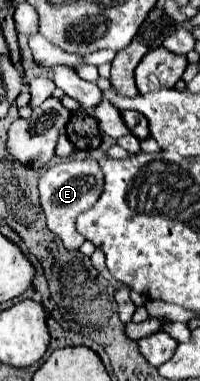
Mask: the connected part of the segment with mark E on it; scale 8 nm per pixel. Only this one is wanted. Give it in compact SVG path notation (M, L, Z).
M83 159L83 161L61 161L53 167L49 167L43 177L39 179L41 187L41 207L47 217L47 227L61 239L63 247L67 251L77 251L83 245L83 237L75 229L75 219L79 213L91 209L101 191L103 191L103 173L95 159Z

